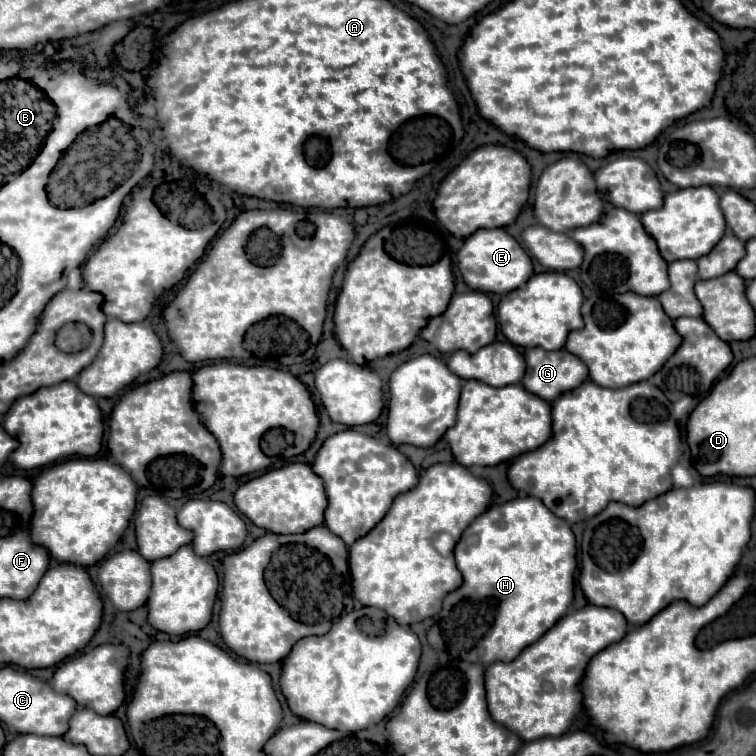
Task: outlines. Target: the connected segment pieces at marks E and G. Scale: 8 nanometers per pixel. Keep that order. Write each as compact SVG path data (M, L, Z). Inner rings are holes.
M479 229L477 233L469 235L465 245L459 249L457 259L465 283L471 289L485 293L509 293L511 289L523 287L533 275L531 257L505 229Z
M533 347L527 351L525 361L527 373L523 377L523 387L545 401L555 401L559 393L575 389L575 385L581 385L589 377L587 365L565 349L545 351Z

